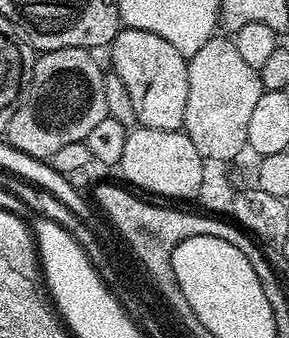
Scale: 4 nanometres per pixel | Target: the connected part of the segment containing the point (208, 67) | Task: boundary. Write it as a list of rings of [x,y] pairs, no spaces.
[[[220,34],[213,35],[188,60],[188,93],[183,131],[204,160],[216,159],[230,162],[240,151],[248,148],[250,118],[254,106],[264,93],[257,68],[250,66],[238,55],[235,39],[223,40]]]

